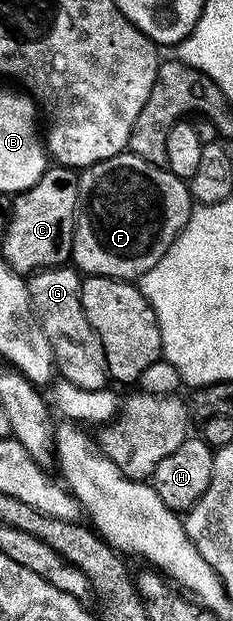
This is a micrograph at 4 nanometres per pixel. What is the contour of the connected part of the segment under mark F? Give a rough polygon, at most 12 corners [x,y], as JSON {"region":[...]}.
{"region":[[124,151],[82,170],[71,261],[144,277],[189,223],[188,182]]}

